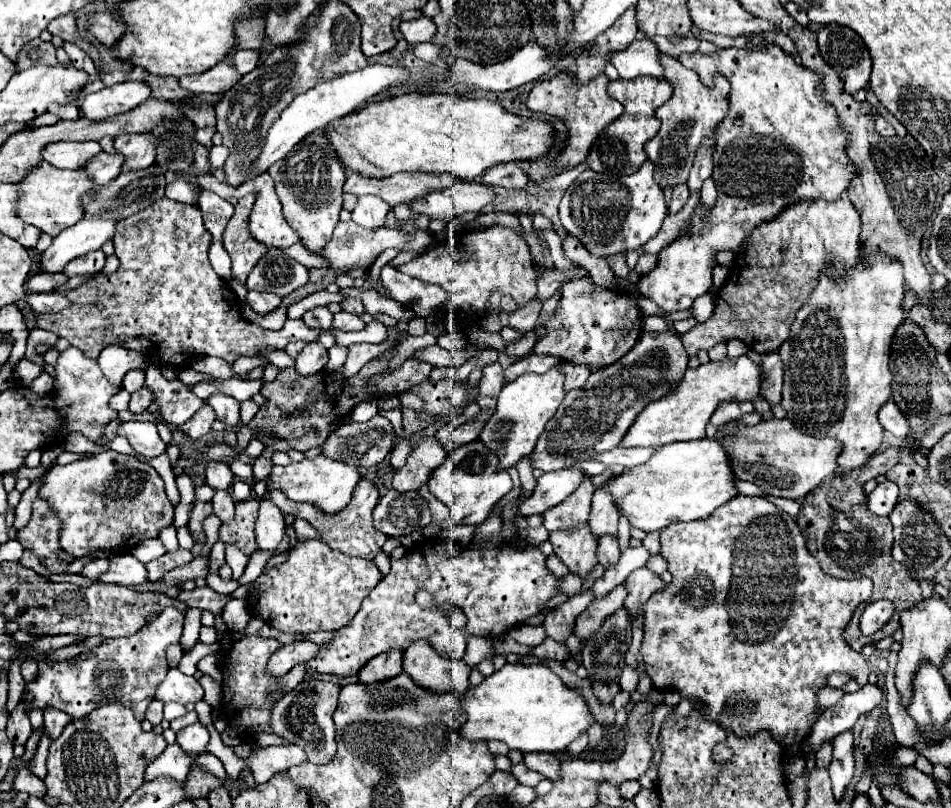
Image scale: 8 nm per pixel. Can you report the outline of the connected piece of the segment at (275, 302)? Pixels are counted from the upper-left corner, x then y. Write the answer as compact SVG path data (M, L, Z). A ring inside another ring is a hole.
M249 292L247 294L247 304L251 306L251 310L255 314L265 316L265 314L273 312L281 304L281 298L273 296L271 292Z

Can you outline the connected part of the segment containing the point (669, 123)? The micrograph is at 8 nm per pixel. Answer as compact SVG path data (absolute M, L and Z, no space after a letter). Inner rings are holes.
M663 54L661 64L665 68L665 80L673 86L673 96L661 108L657 108L655 116L661 120L661 128L655 138L645 142L645 152L655 166L655 182L661 190L667 190L687 182L689 170L695 160L695 152L699 150L701 142L707 138L717 138L717 128L729 112L729 82L723 76L717 76L715 88L705 88L701 86L699 76L693 70L683 68L683 64L677 58Z

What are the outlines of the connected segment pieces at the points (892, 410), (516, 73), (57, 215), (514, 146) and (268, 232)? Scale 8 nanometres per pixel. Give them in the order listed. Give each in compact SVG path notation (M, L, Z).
M889 402L879 410L879 422L887 432L891 432L897 438L907 438L911 432L907 416L897 408L895 402Z
M531 42L531 44L525 44L521 50L517 50L505 62L497 62L497 64L489 64L489 66L481 66L481 64L475 64L471 60L457 58L455 66L451 68L451 80L455 84L467 84L467 86L483 88L483 90L511 90L511 88L523 86L527 82L541 80L549 70L551 70L551 62L547 62L545 48Z
M39 162L17 184L19 184L19 200L17 200L17 208L15 208L17 216L49 236L57 236L59 232L77 224L83 218L81 196L93 188L93 180L89 180L83 170L65 172L65 170L53 168L51 164L45 164L45 162Z
M417 94L391 96L381 102L363 106L345 118L333 120L323 134L329 138L343 168L367 178L389 178L397 172L425 172L439 174L451 172L463 180L479 180L481 174L501 162L519 162L545 156L553 144L553 128L541 120L523 120L509 114L491 100L467 100L451 94Z
M263 172L261 176L255 176L253 180L241 184L239 188L227 186L225 182L217 182L217 178L211 176L211 174L203 174L203 176L199 176L197 180L199 180L201 188L205 188L205 190L213 190L213 192L219 194L221 198L234 197L239 199L240 196L243 197L246 194L256 194L253 212L261 214L261 222L249 222L249 234L251 234L257 242L261 242L261 244L265 244L265 246L273 246L273 248L289 248L289 246L293 246L293 244L297 242L297 234L289 228L289 224L287 224L287 220L285 220L285 216L283 216L283 212L281 212L279 196L275 194L273 180L271 180L271 176L269 176L267 172Z

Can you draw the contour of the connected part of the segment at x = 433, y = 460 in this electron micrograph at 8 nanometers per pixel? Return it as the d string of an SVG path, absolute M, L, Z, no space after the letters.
M415 432L415 434L411 434L409 440L415 442L415 448L413 448L407 464L401 470L397 470L395 478L393 478L393 488L401 494L409 492L409 490L419 490L423 484L427 484L431 472L447 456L435 436L427 438L427 436L421 436L419 432Z

